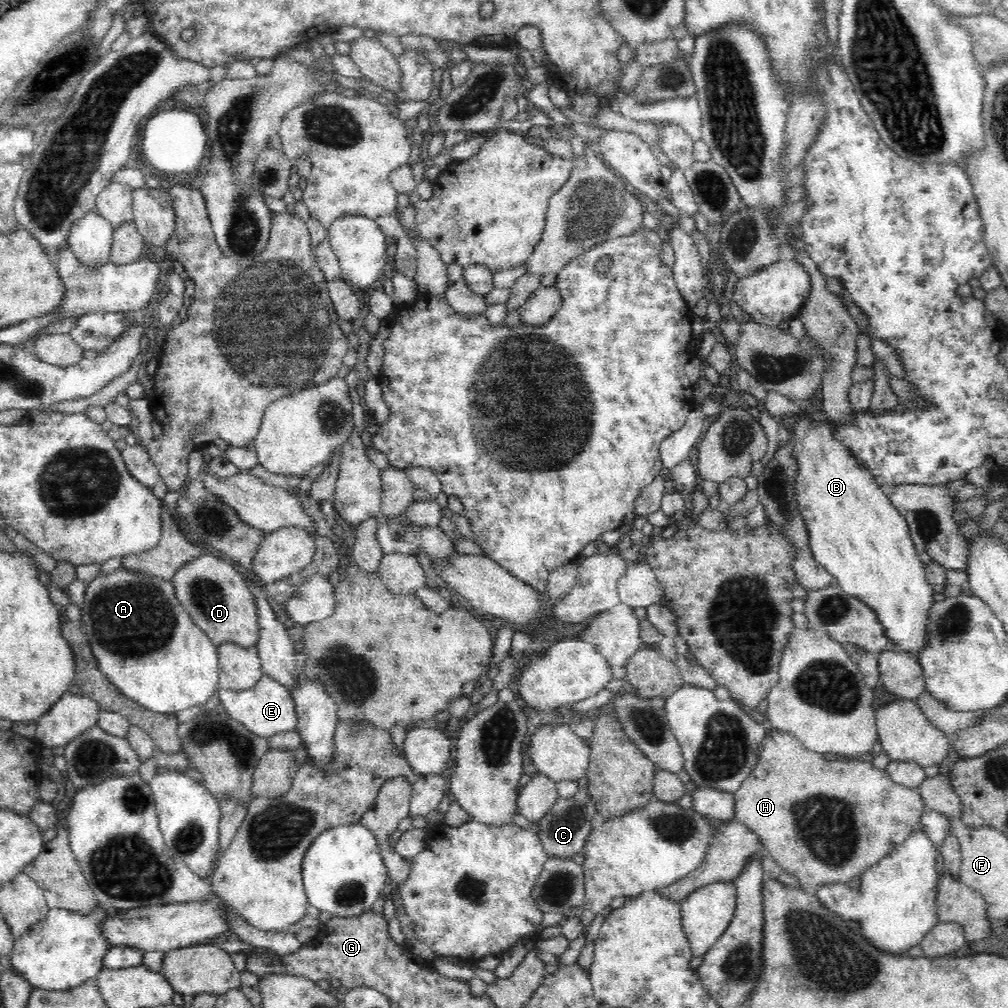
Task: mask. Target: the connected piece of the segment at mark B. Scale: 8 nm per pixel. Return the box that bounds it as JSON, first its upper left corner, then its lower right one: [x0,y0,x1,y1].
[790,417,934,656]

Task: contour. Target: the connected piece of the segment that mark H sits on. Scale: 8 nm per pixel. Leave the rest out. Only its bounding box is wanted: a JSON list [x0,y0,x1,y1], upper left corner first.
[734,729,924,893]

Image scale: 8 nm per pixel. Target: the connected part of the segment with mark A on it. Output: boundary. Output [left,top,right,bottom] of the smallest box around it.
[81,567,219,714]

